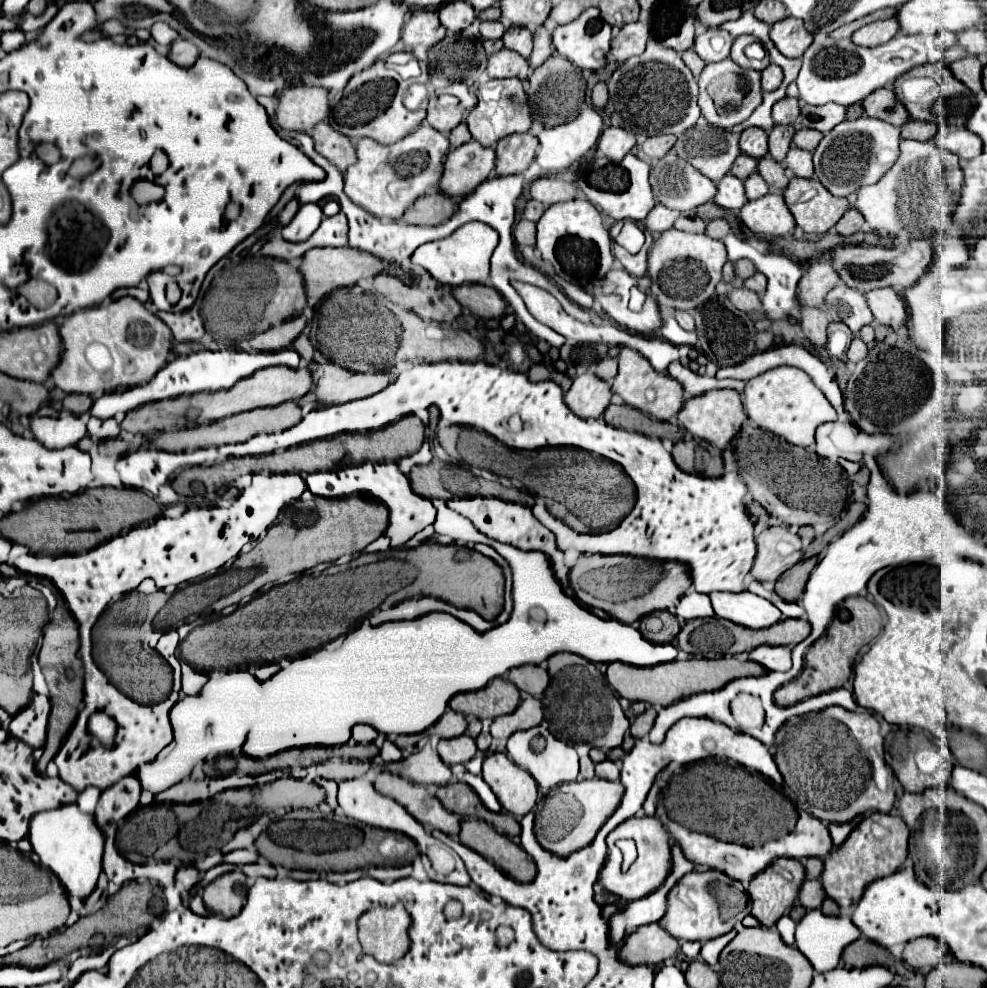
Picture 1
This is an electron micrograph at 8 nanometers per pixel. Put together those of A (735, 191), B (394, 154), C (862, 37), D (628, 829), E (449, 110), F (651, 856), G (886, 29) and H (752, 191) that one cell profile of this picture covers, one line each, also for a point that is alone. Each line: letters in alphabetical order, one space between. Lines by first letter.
A
B
C G
D F
E
H

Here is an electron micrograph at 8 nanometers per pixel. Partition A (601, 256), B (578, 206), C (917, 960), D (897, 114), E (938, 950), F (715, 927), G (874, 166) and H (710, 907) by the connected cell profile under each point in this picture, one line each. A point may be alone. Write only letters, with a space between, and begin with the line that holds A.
A B
C E
D
F H
G

